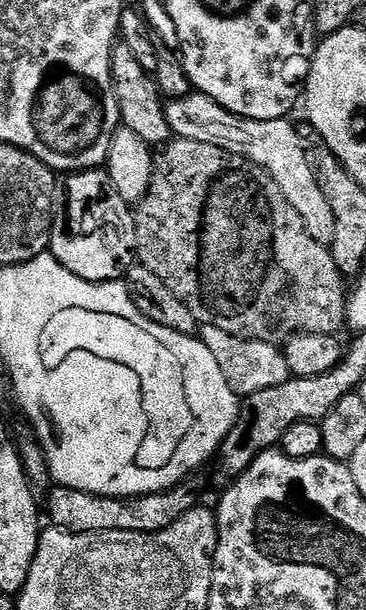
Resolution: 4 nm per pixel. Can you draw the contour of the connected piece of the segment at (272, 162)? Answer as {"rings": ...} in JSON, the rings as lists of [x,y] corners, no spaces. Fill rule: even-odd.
{"rings":[[[197,92],[171,101],[164,113],[171,135],[196,140],[200,144],[219,146],[263,170],[274,181],[276,188],[280,188],[284,200],[288,200],[288,204],[296,208],[300,220],[304,220],[304,228],[308,228],[308,236],[312,236],[312,240],[317,242],[329,244],[332,232],[336,232],[332,207],[328,205],[328,200],[324,200],[324,192],[320,192],[312,158],[306,155],[302,138],[298,135],[297,128],[290,123],[289,117],[276,120],[241,118],[216,104],[216,100],[212,100],[207,94]]]}

